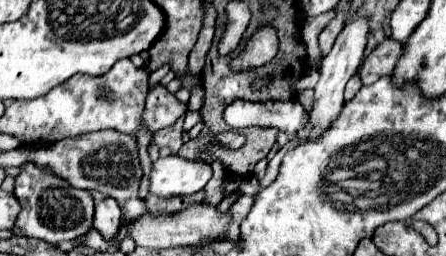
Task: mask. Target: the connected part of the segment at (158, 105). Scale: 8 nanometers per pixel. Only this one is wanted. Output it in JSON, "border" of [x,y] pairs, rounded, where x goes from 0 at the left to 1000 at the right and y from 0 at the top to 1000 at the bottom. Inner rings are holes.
{"border":[[[352,332],[330,371],[321,480],[330,480],[330,512],[352,520],[370,496],[383,496],[415,441],[419,441],[419,402],[397,395],[392,371],[383,371],[370,340]]]}

